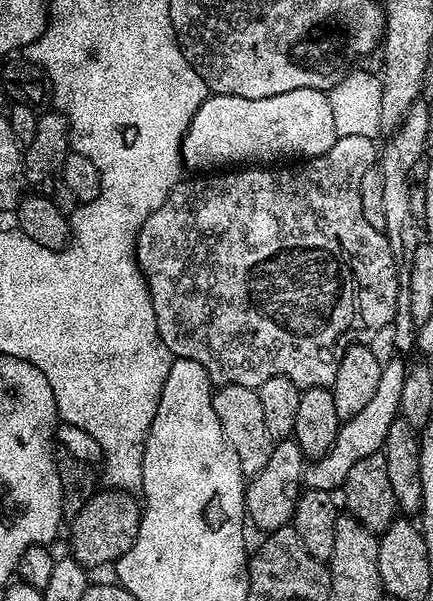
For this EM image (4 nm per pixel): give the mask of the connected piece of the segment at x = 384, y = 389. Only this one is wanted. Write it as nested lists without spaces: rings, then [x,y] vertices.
[[[395,357],[382,366],[382,377],[378,377],[378,390],[373,399],[364,406],[354,417],[343,420],[340,431],[336,434],[334,445],[321,459],[309,462],[303,472],[303,486],[313,491],[339,492],[344,486],[346,477],[362,457],[383,452],[386,432],[390,425],[400,414],[400,402],[402,401],[402,387],[406,385],[406,363],[403,358]]]

